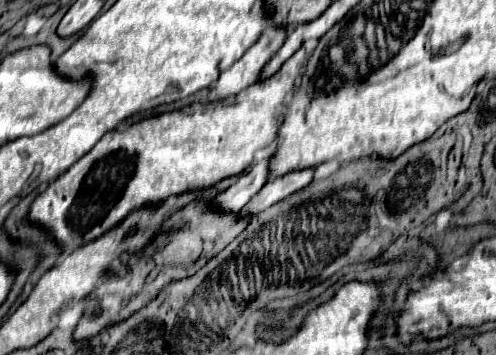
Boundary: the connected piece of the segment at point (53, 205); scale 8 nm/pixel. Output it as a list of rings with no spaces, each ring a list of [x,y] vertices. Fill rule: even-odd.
[[[301,48],[271,78],[259,80],[227,100],[215,100],[205,104],[197,102],[193,106],[189,104],[181,110],[163,112],[157,116],[143,118],[127,128],[111,130],[67,172],[63,172],[53,182],[49,182],[45,192],[41,190],[41,194],[35,198],[29,210],[29,220],[41,226],[47,226],[55,234],[55,238],[65,246],[65,252],[73,252],[75,248],[87,244],[89,240],[113,228],[133,208],[141,204],[163,202],[173,194],[205,188],[219,182],[221,178],[243,172],[253,162],[253,156],[257,150],[263,150],[273,140],[277,140],[285,98],[291,96],[293,84],[301,76],[305,60],[307,60],[307,50]]]

